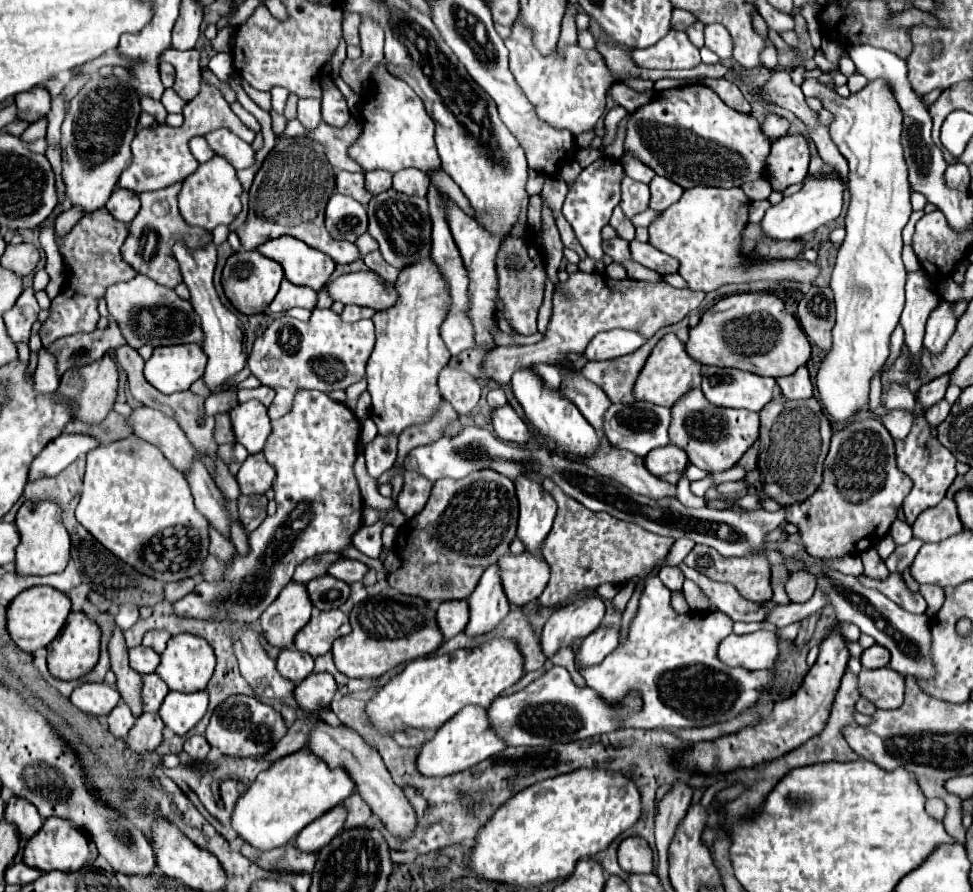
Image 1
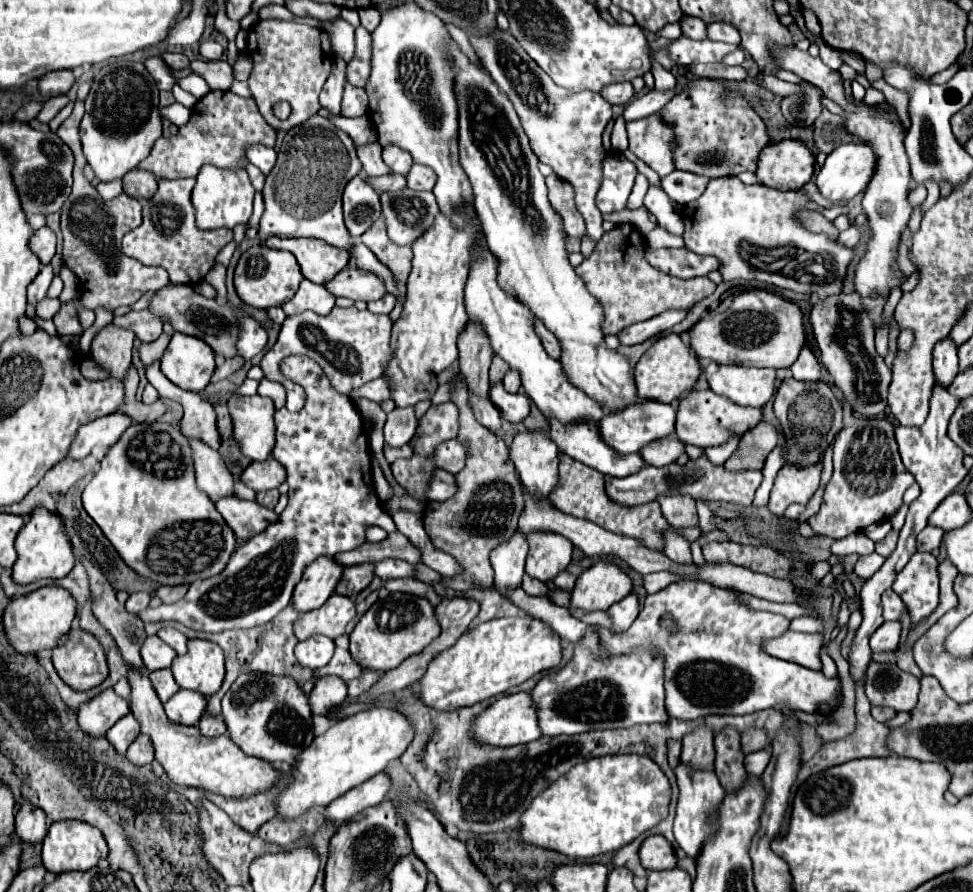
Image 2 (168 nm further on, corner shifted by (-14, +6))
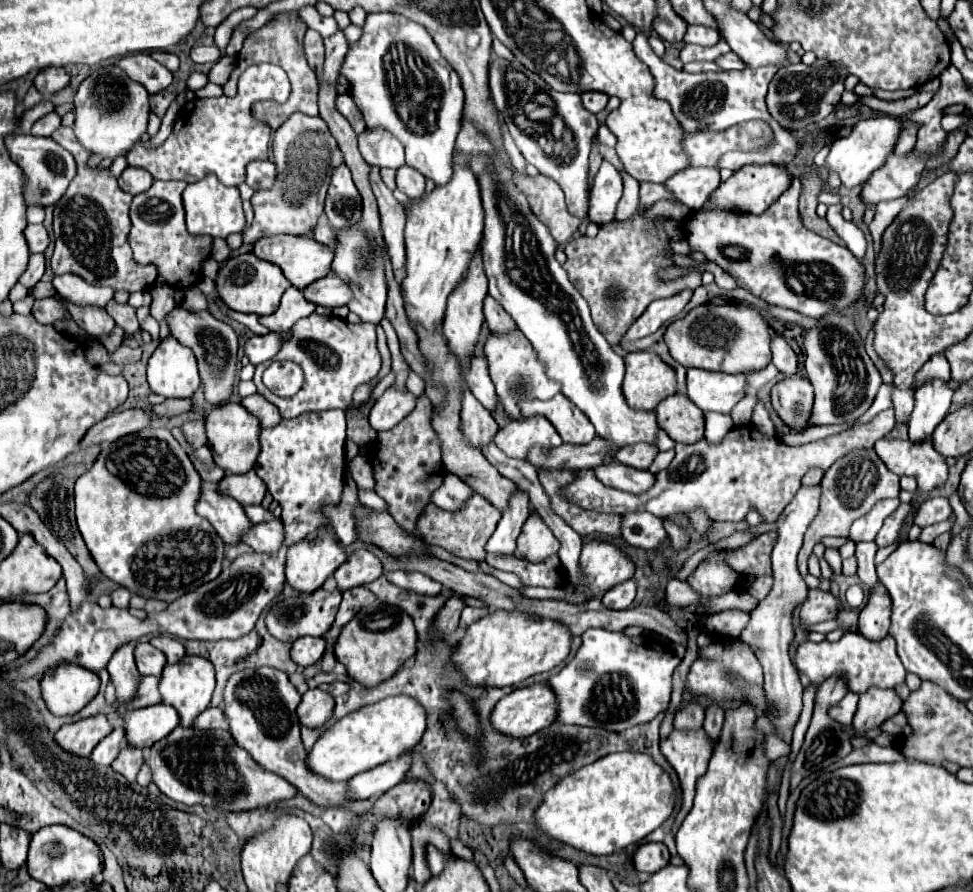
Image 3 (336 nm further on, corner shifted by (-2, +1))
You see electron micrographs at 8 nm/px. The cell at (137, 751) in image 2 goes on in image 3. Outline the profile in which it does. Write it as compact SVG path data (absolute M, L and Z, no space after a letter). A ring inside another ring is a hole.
M124 747L120 751L120 755L116 757L116 761L112 763L112 769L116 773L124 775L128 781L134 783L138 771L142 767L142 763L144 763L144 759L142 759L142 751L140 749L128 749L128 747Z

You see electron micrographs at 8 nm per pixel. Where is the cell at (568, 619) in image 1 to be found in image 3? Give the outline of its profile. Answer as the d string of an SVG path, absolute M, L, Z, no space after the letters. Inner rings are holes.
M590 541L582 547L580 565L586 573L586 585L576 591L584 591L592 597L602 595L612 585L622 583L634 575L634 561L614 543Z

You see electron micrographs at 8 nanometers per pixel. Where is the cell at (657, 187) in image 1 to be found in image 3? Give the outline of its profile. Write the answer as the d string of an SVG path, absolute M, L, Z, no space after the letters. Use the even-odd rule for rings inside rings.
M688 167L670 177L666 185L688 209L700 209L710 193L720 185L720 171L714 167Z

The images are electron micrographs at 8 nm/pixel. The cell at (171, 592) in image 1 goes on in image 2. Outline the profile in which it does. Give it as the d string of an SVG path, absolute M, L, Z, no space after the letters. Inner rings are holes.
M180 584L180 586L162 586L156 590L156 596L164 602L164 604L174 604L180 598L184 598L188 592L188 584Z

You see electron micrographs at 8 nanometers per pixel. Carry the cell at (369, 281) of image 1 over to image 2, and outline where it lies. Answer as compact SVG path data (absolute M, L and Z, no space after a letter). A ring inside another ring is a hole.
M348 268L344 272L338 272L326 284L326 288L334 296L344 296L344 298L352 298L352 300L364 300L364 302L380 300L386 294L386 286L376 274L360 270L360 268Z

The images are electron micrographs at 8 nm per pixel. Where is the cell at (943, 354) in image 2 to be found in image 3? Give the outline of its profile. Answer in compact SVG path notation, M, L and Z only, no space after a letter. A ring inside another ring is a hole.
M930 381L916 389L916 407L910 417L910 441L920 443L926 441L940 421L948 415L952 403L952 391L944 381Z

